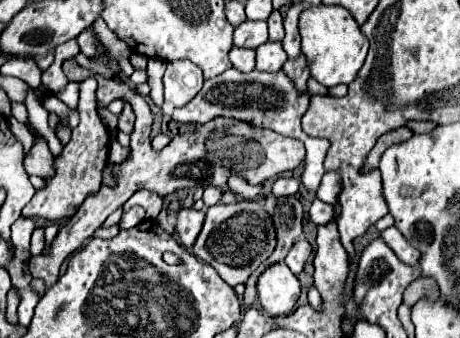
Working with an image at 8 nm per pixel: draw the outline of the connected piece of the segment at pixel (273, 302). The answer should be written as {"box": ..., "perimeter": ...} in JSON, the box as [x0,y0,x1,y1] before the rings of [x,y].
{"box":[257,262,301,316],"perimeter":[[[285,262],[267,266],[257,280],[257,300],[269,316],[289,314],[299,294],[301,294],[299,280],[285,266]]]}

